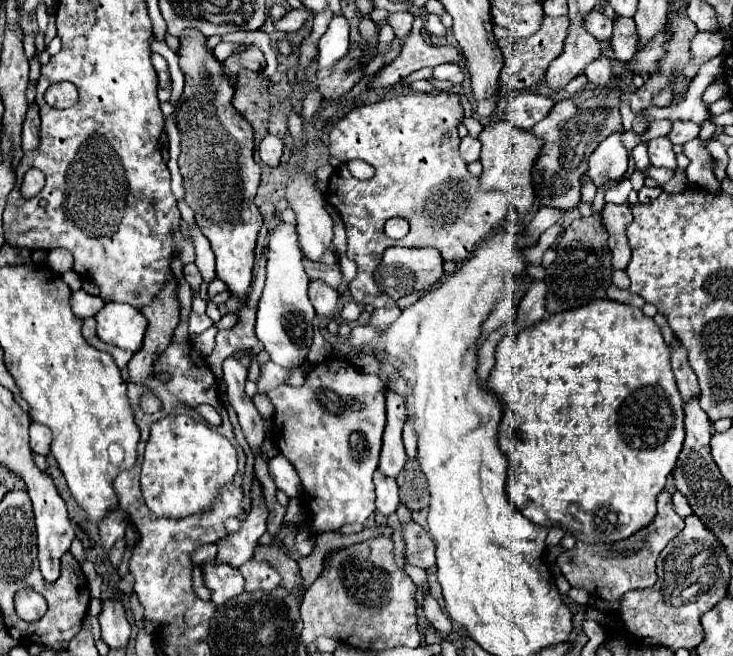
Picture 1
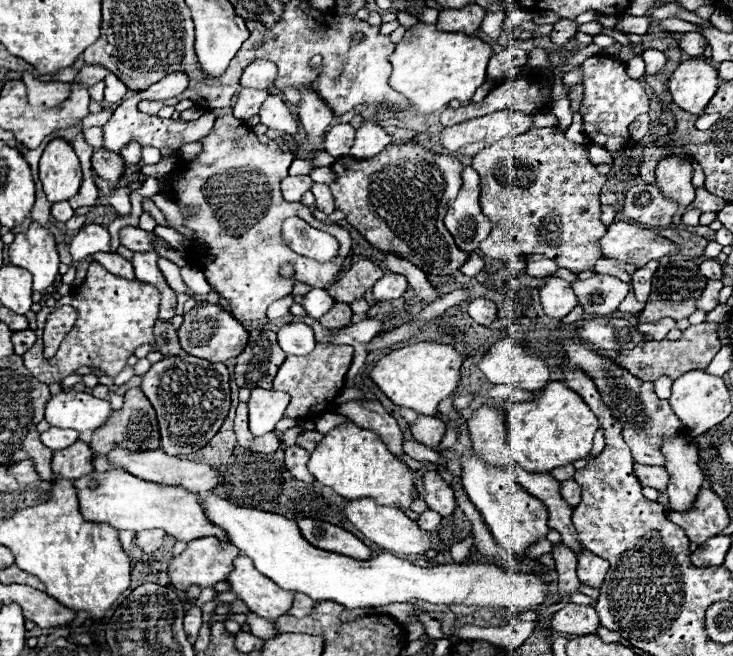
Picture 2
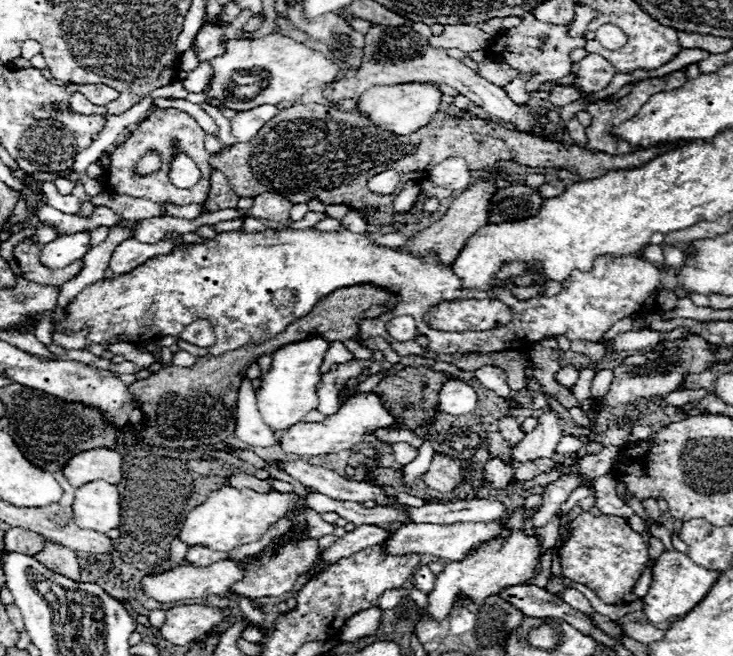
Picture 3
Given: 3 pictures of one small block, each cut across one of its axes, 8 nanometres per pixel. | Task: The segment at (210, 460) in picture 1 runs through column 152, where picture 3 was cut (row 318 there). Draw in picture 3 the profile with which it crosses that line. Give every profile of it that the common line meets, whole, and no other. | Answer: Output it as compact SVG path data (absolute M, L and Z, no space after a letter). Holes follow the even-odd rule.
M496 298L442 300L426 312L424 320L434 330L482 332L508 324L512 320L512 308Z

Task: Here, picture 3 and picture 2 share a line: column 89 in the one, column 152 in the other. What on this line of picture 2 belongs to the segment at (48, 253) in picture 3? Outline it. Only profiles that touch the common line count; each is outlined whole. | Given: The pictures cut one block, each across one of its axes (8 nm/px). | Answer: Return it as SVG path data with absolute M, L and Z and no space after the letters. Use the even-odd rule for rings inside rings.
M126 226L126 228L120 230L120 244L130 248L132 252L152 252L152 250L156 250L152 232L146 232L146 230L134 228L134 226Z

